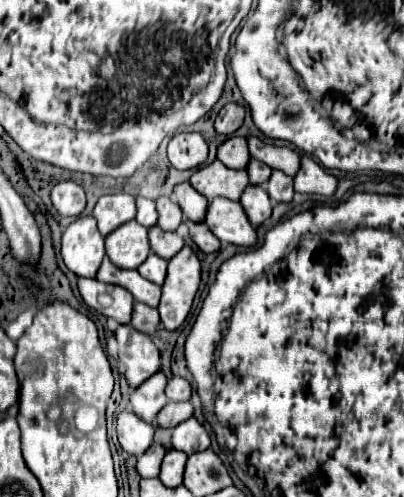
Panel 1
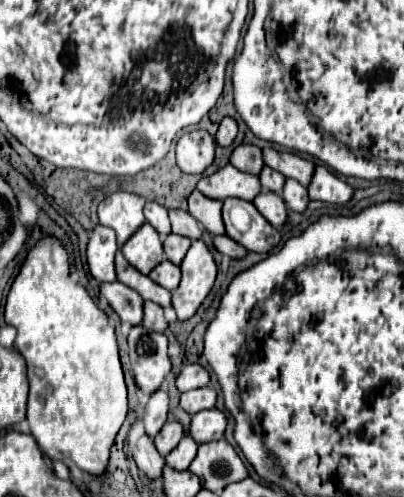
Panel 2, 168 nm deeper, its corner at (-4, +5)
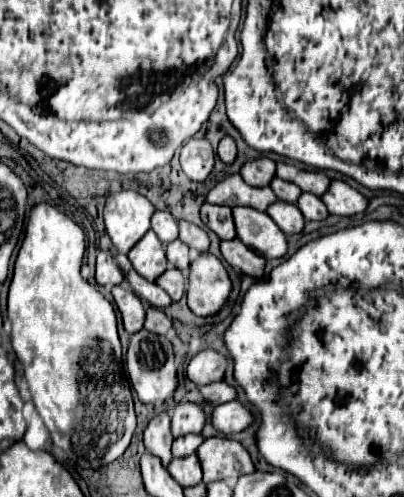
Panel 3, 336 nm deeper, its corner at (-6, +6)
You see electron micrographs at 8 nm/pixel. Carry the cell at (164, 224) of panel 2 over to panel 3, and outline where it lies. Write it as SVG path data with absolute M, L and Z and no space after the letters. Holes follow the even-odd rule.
M156 211L152 215L152 229L164 245L178 239L178 221L168 211Z

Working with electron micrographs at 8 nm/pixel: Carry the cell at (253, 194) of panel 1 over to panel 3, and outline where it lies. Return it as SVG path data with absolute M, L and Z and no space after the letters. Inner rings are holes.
M276 201L274 205L270 205L268 215L288 235L302 233L302 229L304 229L304 215L302 215L302 211L296 205L290 205L286 201Z

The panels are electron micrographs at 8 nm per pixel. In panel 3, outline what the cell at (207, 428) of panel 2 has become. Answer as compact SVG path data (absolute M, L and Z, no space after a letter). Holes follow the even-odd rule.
M230 401L230 403L218 405L212 415L212 425L224 435L240 433L252 423L254 423L254 415L244 407L242 401Z

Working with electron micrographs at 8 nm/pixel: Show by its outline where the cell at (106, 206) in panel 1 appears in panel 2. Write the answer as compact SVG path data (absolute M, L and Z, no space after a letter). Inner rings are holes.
M124 190L114 192L100 202L98 220L116 232L120 246L146 222L142 214L144 202L142 196Z

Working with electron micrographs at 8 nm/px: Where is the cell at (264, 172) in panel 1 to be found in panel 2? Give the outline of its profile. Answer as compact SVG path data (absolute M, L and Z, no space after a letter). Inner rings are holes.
M264 166L264 170L260 172L260 184L262 184L262 190L282 192L284 176L282 174L276 174L276 170L272 170L270 166Z

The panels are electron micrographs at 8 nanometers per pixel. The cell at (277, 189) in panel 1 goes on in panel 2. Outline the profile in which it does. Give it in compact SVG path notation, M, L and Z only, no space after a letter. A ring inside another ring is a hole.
M286 178L282 198L284 198L284 202L290 210L294 210L294 212L304 212L306 210L308 192L306 192L304 186L300 186L300 182L292 182L292 178Z

